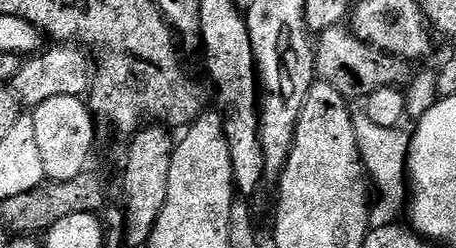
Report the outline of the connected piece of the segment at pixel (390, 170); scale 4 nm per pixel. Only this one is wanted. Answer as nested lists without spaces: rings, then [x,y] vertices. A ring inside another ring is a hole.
[[[353,107],[352,123],[358,141],[360,158],[374,187],[374,199],[369,209],[369,225],[376,229],[393,225],[408,202],[407,160],[411,133],[403,127],[384,127],[376,124],[365,109]]]

